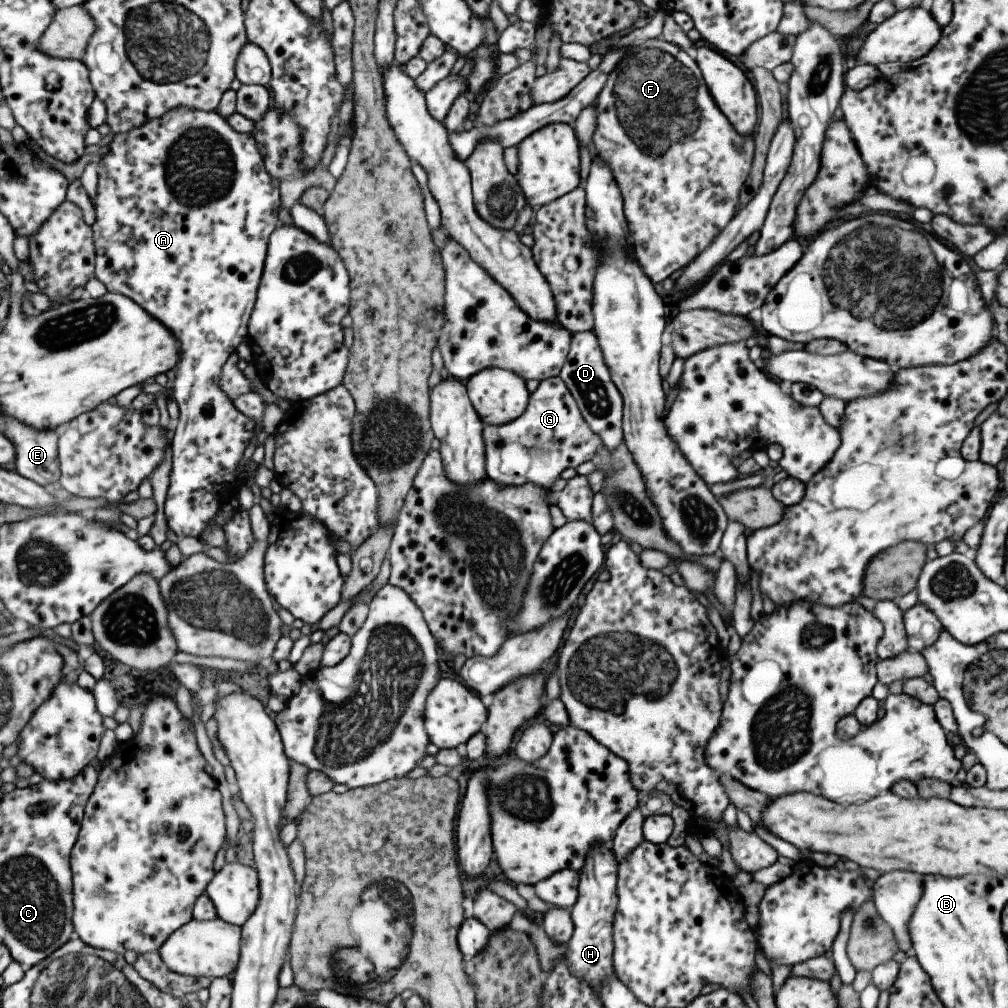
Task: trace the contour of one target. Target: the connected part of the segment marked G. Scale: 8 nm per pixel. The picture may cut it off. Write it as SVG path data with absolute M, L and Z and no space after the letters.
M559 376L539 382L526 410L516 420L503 425L485 425L483 439L488 477L502 486L537 483L547 492L550 503L556 495L551 486L560 473L593 460L598 447L604 445L584 420L576 399Z

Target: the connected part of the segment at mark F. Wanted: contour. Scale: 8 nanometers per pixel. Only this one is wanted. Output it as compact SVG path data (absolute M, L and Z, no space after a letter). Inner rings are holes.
M663 38L639 41L626 48L625 56L618 66L611 72L604 88L596 98L597 104L597 127L593 134L594 146L598 158L602 159L612 170L616 182L622 191L625 219L630 230L630 238L634 258L642 267L644 274L655 284L672 276L676 270L684 268L694 260L711 242L724 230L724 227L734 218L737 213L738 197L740 188L751 171L751 164L755 153L755 140L753 135L742 136L724 116L716 101L710 94L708 85L703 79L701 70L683 48L665 41Z

